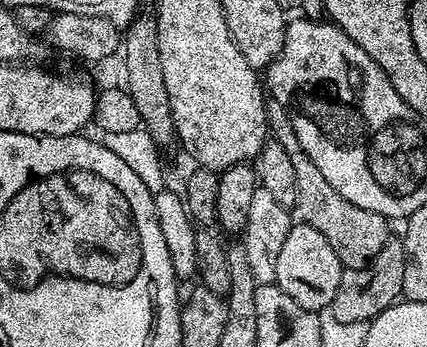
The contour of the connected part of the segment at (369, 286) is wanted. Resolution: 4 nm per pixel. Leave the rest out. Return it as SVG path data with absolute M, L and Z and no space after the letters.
M389 239L386 247L378 251L378 255L369 265L363 265L360 269L345 269L331 303L331 309L338 323L373 321L378 314L401 300L407 262L408 256L404 250L403 240Z

